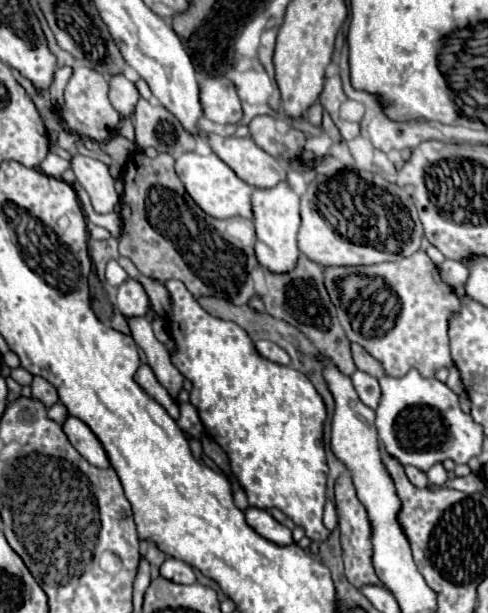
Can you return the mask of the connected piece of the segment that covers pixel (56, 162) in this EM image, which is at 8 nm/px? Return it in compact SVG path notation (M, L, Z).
M49 154L43 162L41 162L41 170L47 174L47 176L53 176L53 178L61 178L61 174L69 168L69 162L63 160L61 156L57 154Z

